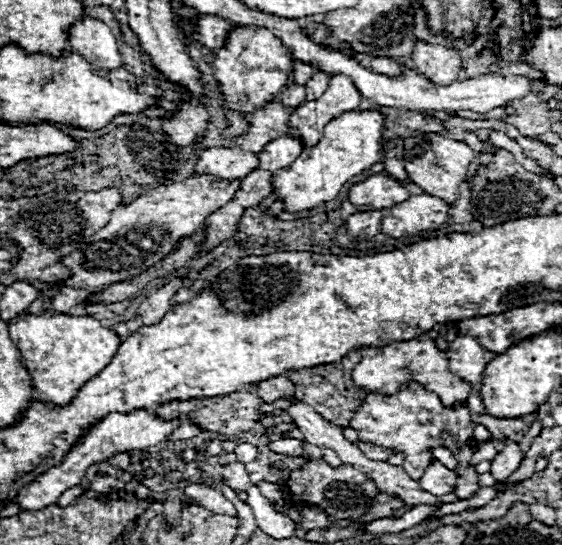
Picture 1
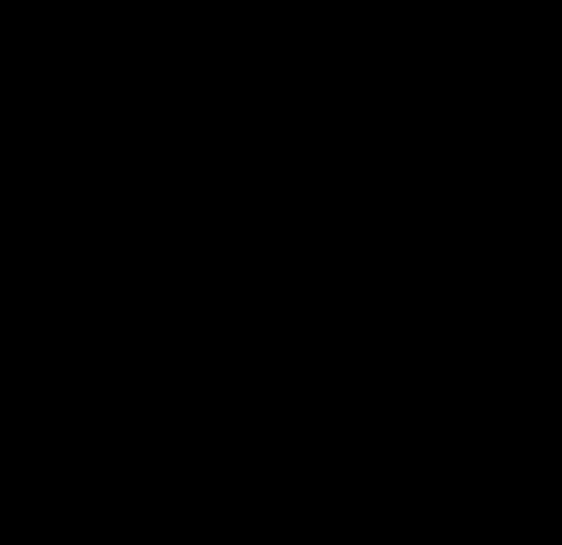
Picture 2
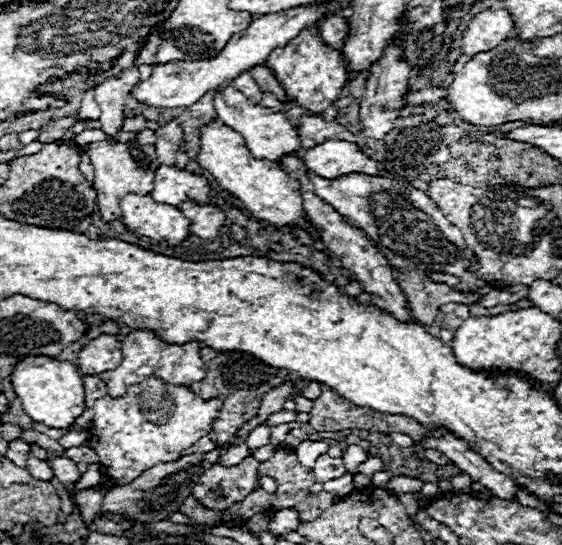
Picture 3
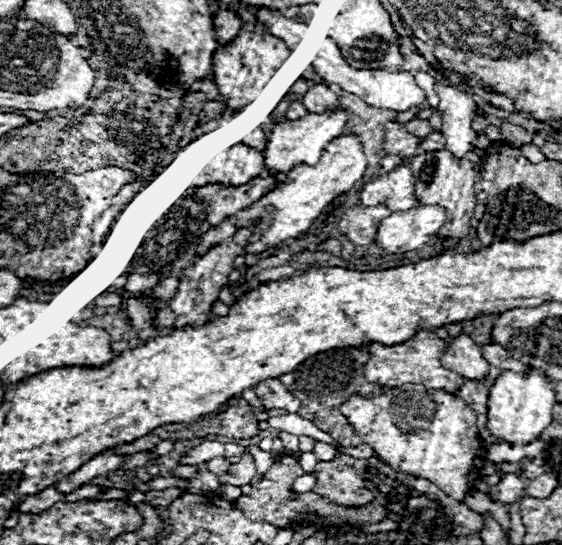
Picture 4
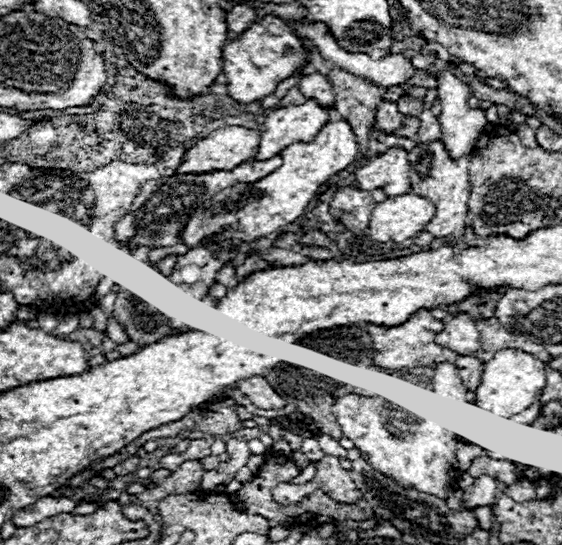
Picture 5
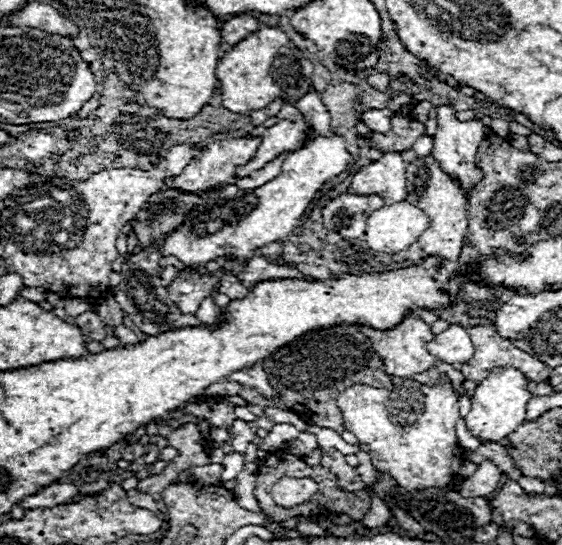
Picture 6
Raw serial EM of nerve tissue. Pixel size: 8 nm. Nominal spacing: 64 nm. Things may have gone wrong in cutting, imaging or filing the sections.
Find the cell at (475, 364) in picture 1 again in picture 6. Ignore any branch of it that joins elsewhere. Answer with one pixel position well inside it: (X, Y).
(454, 346)

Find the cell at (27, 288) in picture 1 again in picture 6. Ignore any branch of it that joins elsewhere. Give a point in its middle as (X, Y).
(4, 290)

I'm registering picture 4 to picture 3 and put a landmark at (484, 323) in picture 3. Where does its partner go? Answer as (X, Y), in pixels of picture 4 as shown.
(85, 330)

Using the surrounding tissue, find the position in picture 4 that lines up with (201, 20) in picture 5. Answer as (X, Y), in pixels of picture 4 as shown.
(190, 25)

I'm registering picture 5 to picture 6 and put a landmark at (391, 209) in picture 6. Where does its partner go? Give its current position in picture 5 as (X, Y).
(394, 202)

